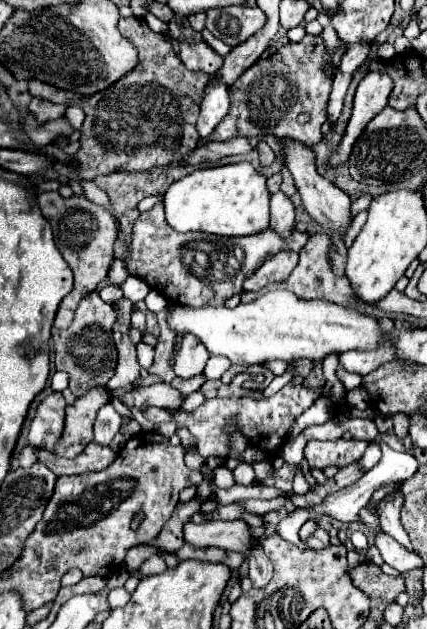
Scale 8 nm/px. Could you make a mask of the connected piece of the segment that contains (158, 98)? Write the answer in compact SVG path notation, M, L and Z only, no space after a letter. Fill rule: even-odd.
M121 18L119 32L137 46L139 64L111 88L91 96L71 98L71 92L57 90L37 80L29 82L29 92L35 98L55 104L61 102L67 106L75 104L85 112L79 138L81 148L69 164L79 172L81 178L89 180L93 180L97 174L107 174L121 168L133 172L149 170L153 166L177 164L199 144L199 134L195 128L195 120L199 116L197 100L211 76L187 70L173 44L163 34L153 32L143 18ZM155 56L161 56L161 64L155 62Z

